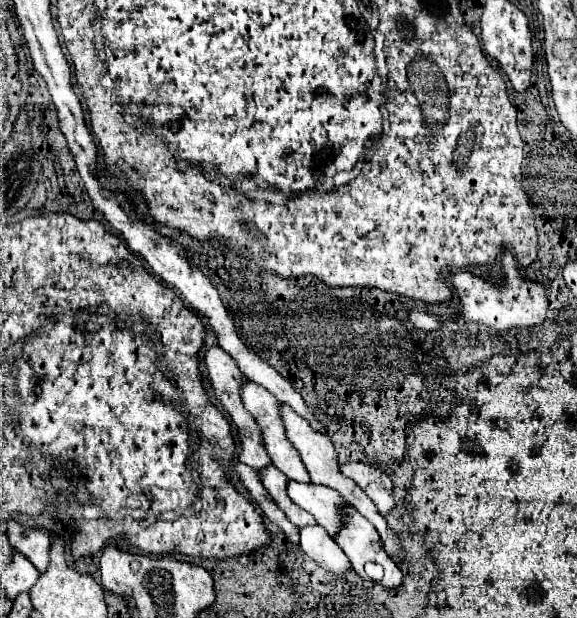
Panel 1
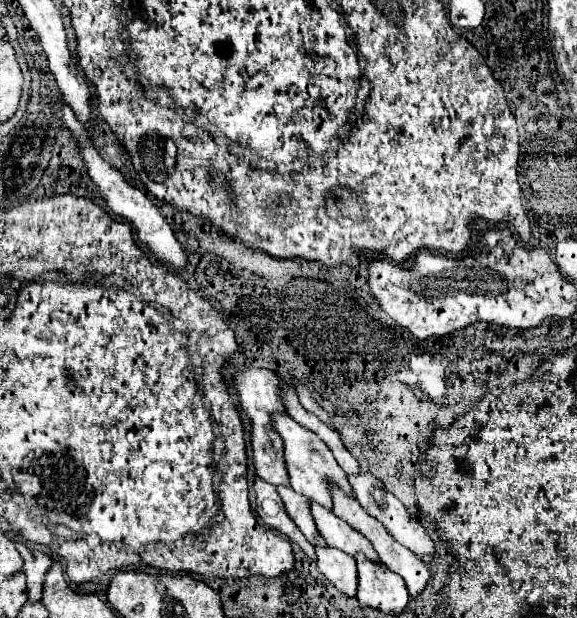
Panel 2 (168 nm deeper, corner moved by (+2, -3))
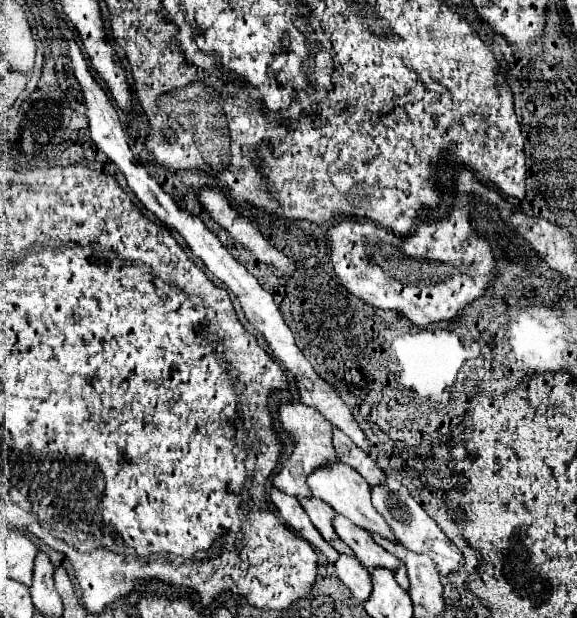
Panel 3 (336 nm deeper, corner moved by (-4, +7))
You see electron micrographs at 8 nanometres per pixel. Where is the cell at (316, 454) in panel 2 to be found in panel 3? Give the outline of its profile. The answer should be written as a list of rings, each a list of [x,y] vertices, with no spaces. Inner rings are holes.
[[[337,462],[329,468],[319,468],[317,472],[313,472],[309,478],[307,478],[307,484],[313,492],[315,498],[327,502],[335,512],[343,514],[345,518],[349,518],[353,524],[361,526],[363,530],[371,532],[371,534],[379,534],[391,542],[397,542],[397,538],[393,536],[391,528],[387,528],[387,522],[385,518],[375,510],[375,506],[371,504],[371,488],[369,484],[363,480],[363,476],[359,476],[359,472],[355,472],[353,468],[345,466],[343,462]]]

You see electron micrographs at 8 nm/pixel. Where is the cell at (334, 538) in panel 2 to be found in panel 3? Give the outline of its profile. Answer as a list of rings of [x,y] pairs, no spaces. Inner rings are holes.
[[[335,514],[335,532],[339,534],[339,538],[355,552],[357,560],[371,572],[375,568],[387,568],[395,574],[397,584],[403,590],[409,590],[409,580],[407,580],[407,570],[403,568],[403,562],[395,556],[391,556],[391,552],[387,552],[385,548],[381,548],[367,532],[363,532],[359,526],[355,526],[351,520],[347,520],[345,516]]]

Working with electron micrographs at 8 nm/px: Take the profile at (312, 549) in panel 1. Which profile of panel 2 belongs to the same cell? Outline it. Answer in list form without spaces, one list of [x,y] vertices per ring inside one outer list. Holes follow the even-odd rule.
[[[315,546],[315,554],[317,554],[317,568],[325,574],[325,578],[343,594],[355,596],[357,568],[353,556],[331,546]]]

